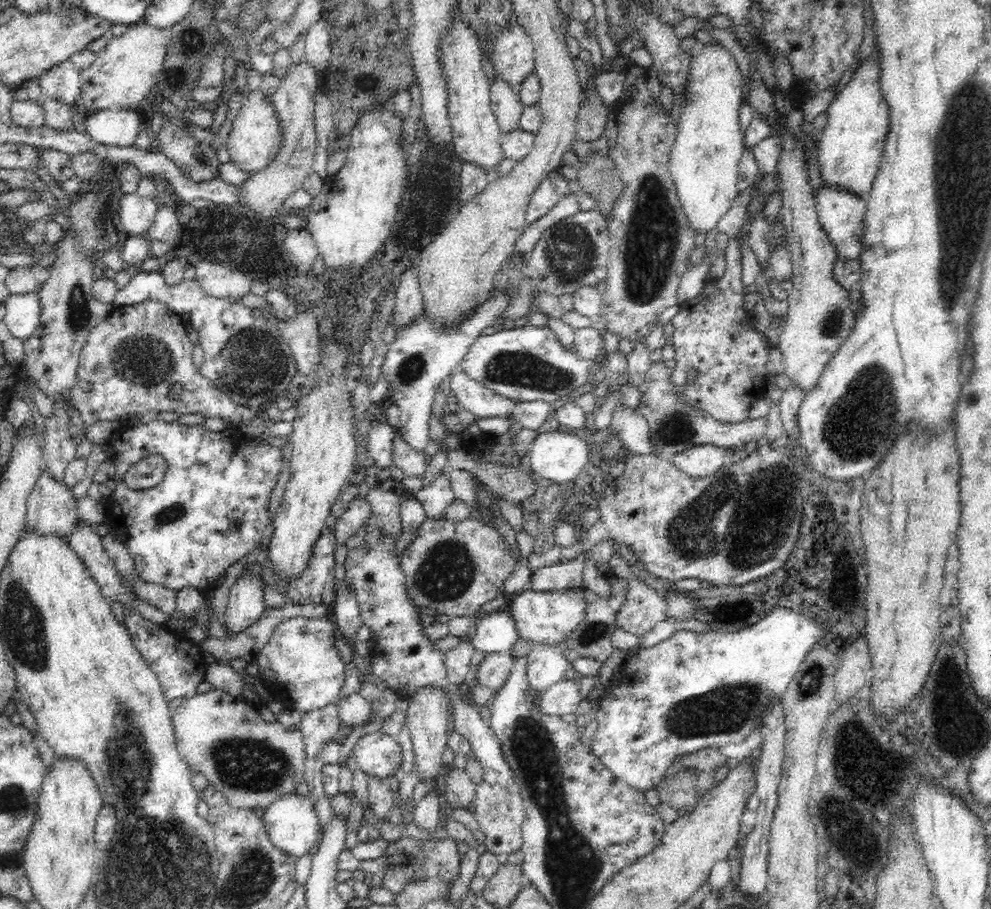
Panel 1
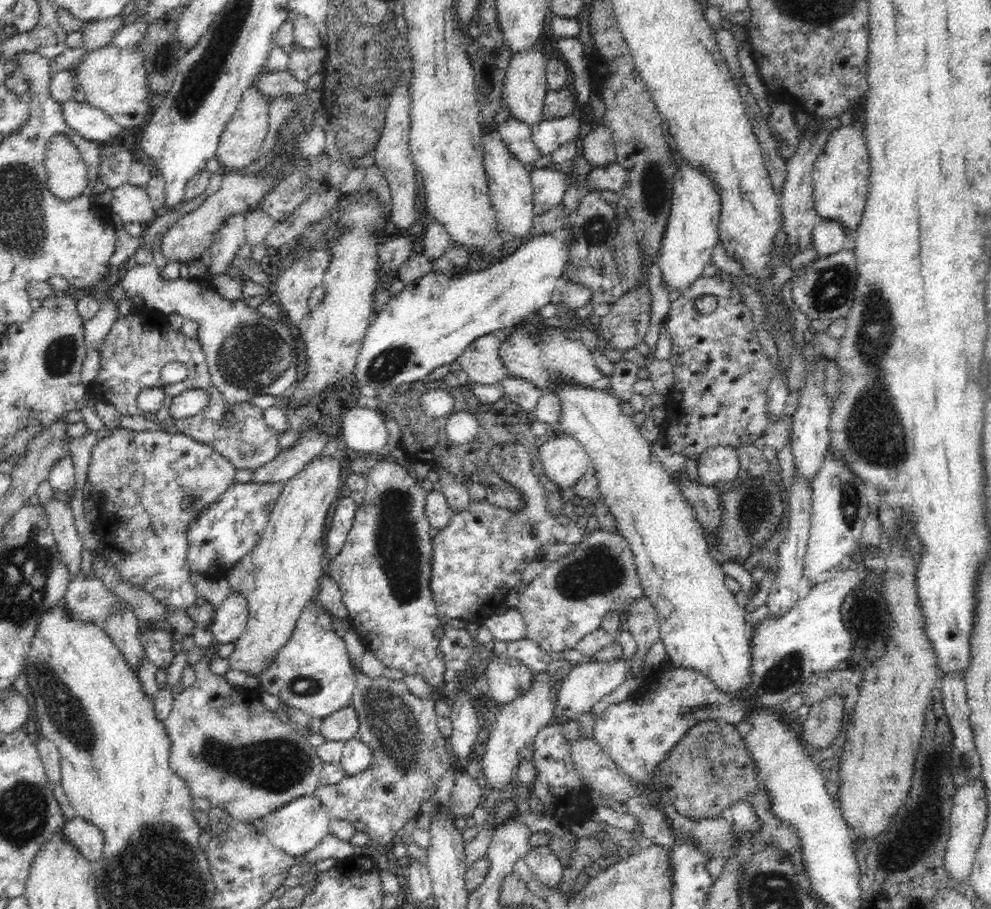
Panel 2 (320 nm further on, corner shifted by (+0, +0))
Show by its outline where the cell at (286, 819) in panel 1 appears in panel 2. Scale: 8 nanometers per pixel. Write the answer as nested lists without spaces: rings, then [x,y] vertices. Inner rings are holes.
[[[314,793],[291,800],[274,810],[274,813],[268,814],[263,820],[266,826],[262,832],[270,839],[270,842],[276,848],[299,859],[309,850],[316,848],[322,838],[329,834],[329,811]]]

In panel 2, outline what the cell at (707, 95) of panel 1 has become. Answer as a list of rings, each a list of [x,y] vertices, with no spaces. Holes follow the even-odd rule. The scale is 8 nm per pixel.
[[[683,163],[677,167],[673,183],[673,196],[670,214],[663,232],[657,265],[662,272],[664,284],[669,292],[678,290],[683,293],[702,276],[702,270],[711,261],[712,251],[719,240],[720,190],[714,185],[705,170],[698,170],[689,164]]]

